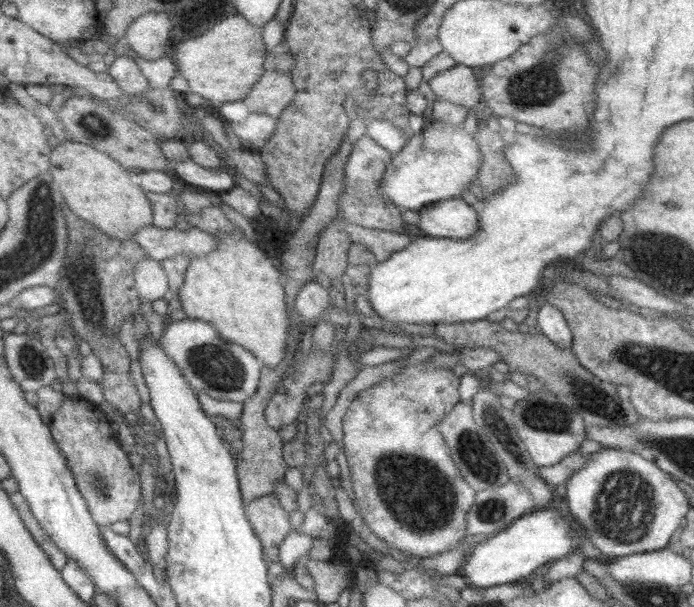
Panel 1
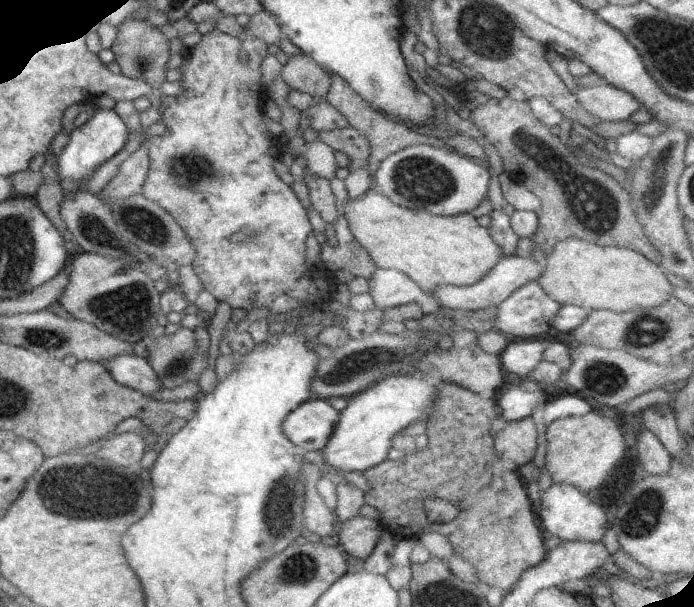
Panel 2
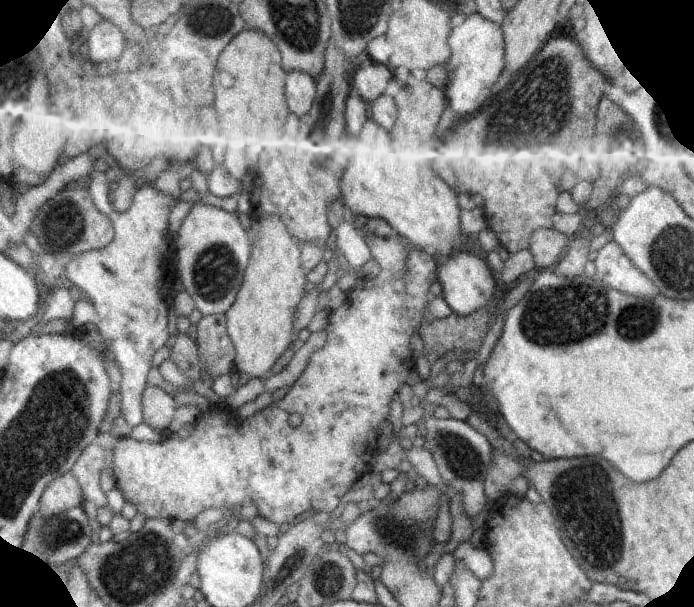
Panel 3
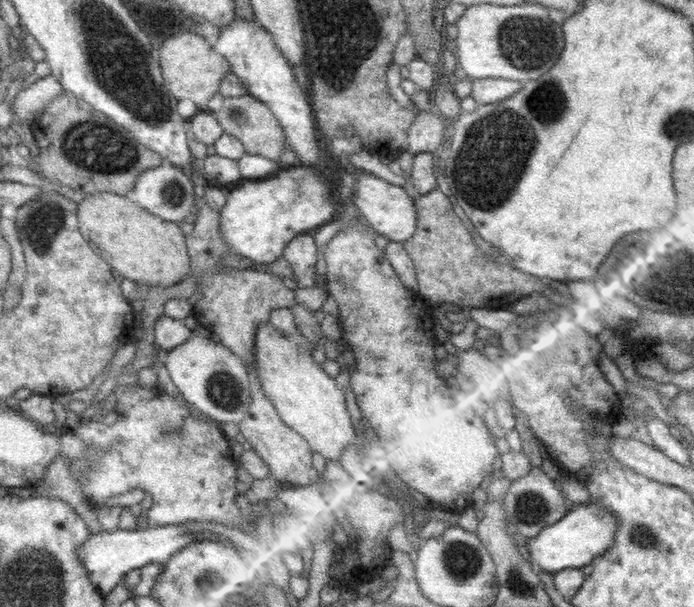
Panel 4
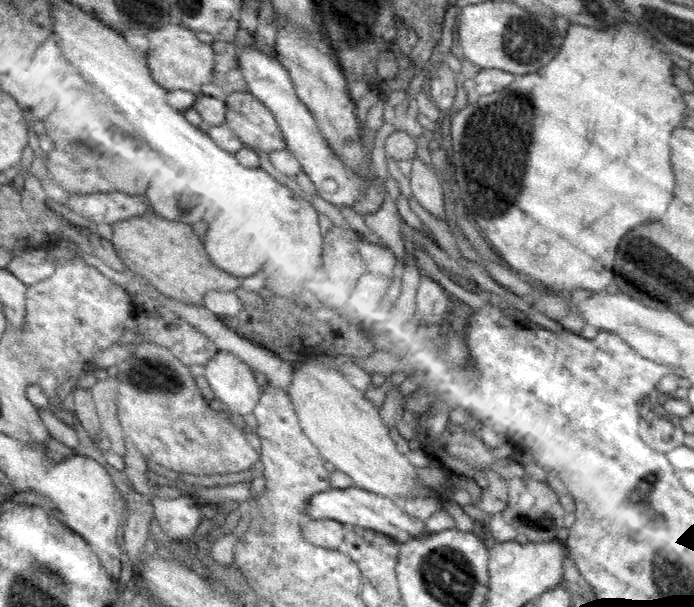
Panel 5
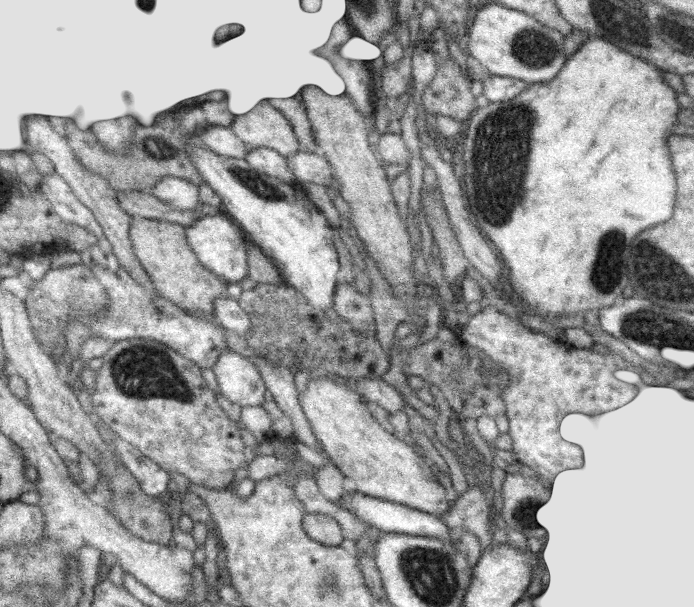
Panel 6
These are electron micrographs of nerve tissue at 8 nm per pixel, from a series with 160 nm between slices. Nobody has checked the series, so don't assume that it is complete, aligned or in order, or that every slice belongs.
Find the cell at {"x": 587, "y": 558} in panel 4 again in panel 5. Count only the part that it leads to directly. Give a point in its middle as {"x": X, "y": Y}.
{"x": 518, "y": 573}

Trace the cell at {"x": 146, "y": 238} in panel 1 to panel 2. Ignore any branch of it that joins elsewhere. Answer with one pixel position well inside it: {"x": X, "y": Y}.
{"x": 510, "y": 273}

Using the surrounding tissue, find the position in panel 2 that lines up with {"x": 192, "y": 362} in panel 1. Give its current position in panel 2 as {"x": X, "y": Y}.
{"x": 454, "y": 177}

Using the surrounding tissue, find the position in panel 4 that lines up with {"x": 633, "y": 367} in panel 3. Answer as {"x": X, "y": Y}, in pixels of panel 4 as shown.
{"x": 577, "y": 145}

